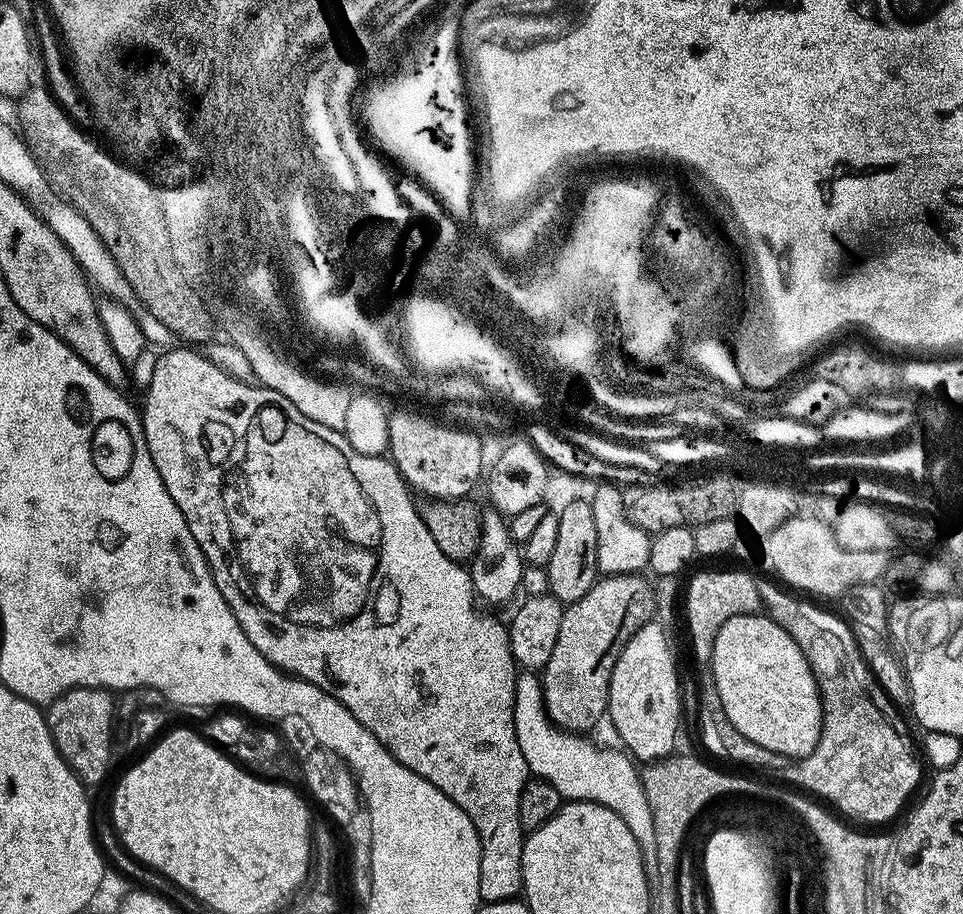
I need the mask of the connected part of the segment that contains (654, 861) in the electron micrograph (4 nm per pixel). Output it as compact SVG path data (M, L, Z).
M521 671L516 678L513 722L516 740L523 757L526 758L529 771L539 779L550 782L574 780L574 790L571 794L573 799L589 800L614 810L634 834L646 878L649 885L656 886L659 882L656 828L635 761L629 753L619 747L602 749L592 741L586 740L588 738L583 735L569 733L556 727L548 718L548 708L543 699L541 679L533 671Z

